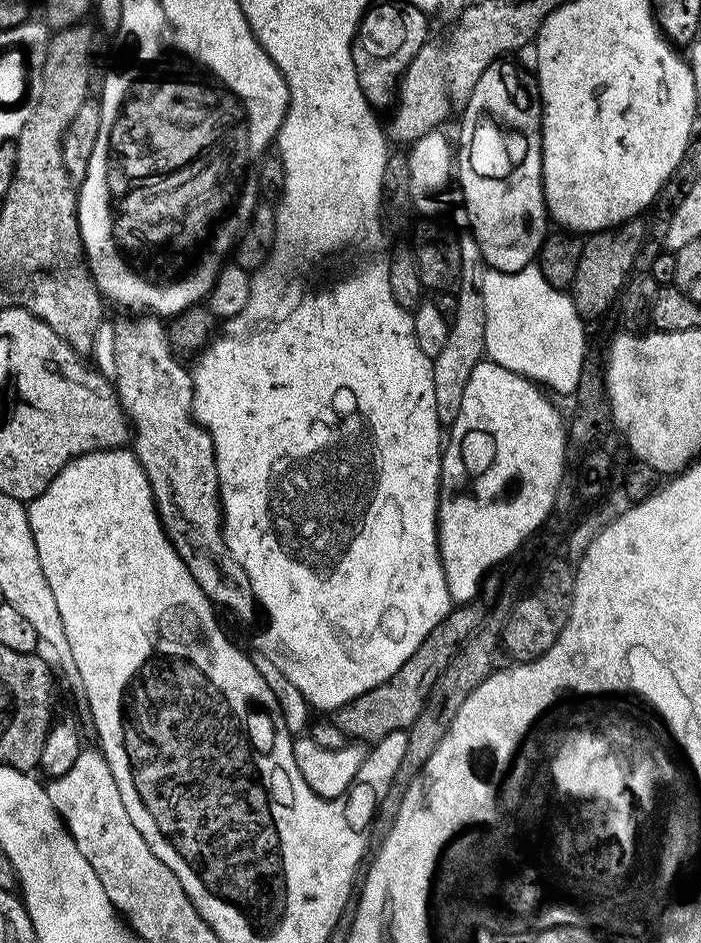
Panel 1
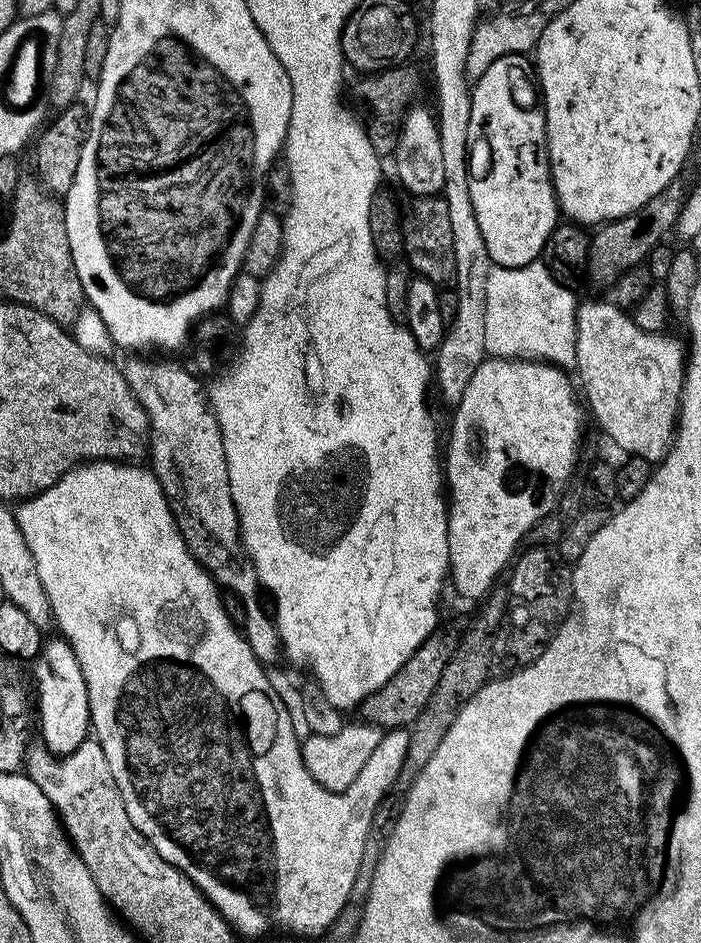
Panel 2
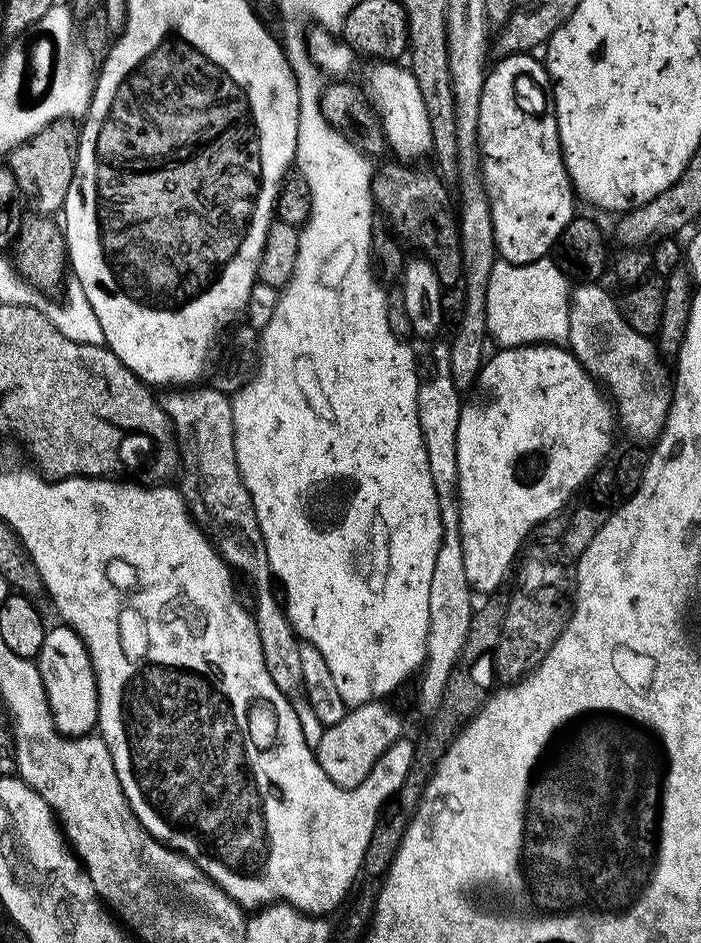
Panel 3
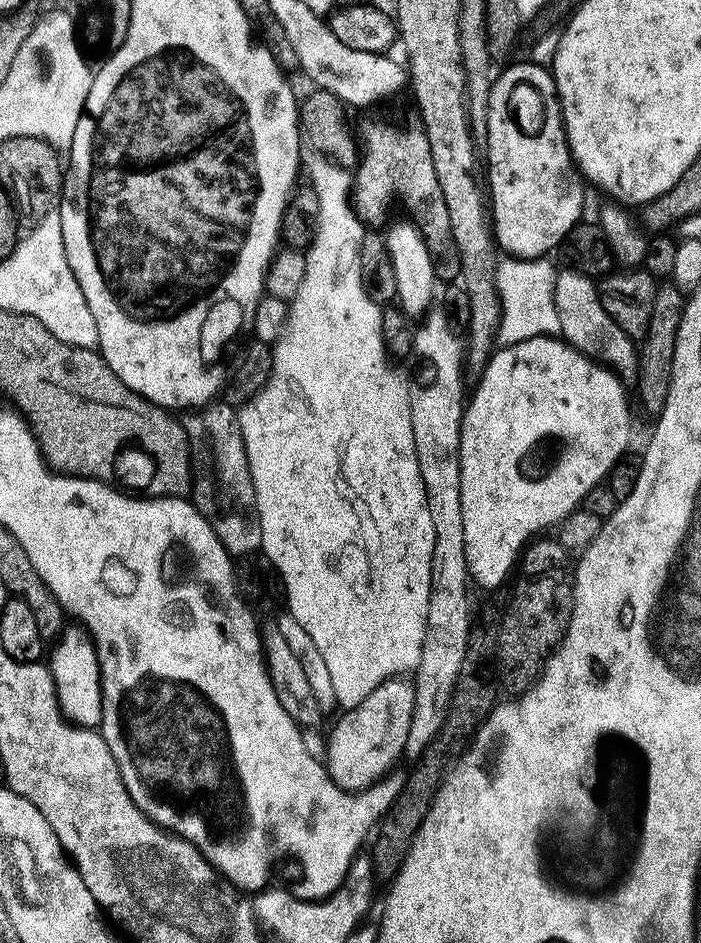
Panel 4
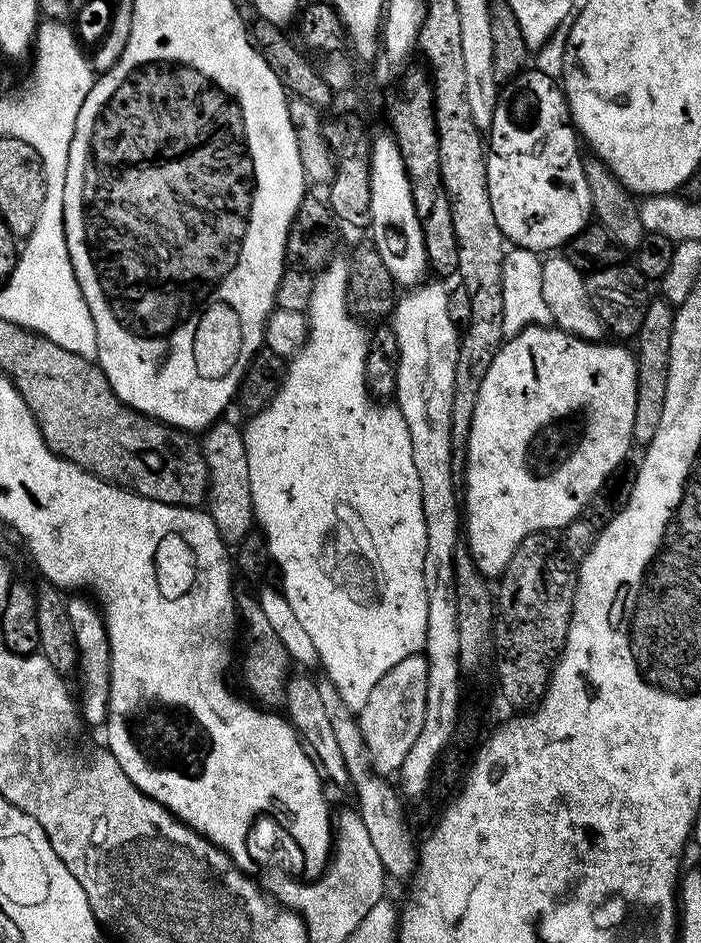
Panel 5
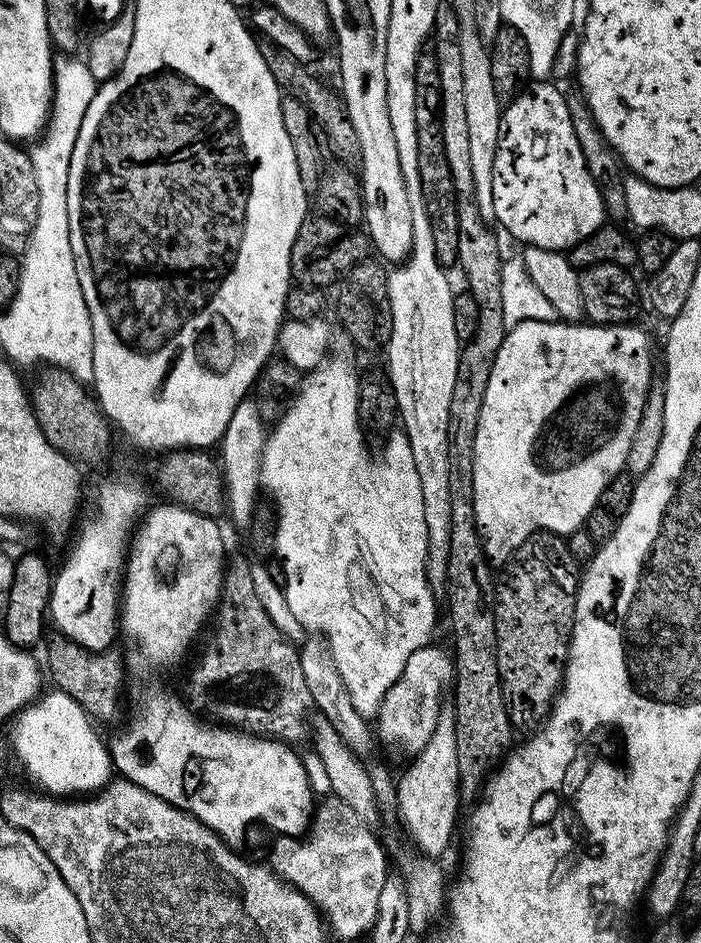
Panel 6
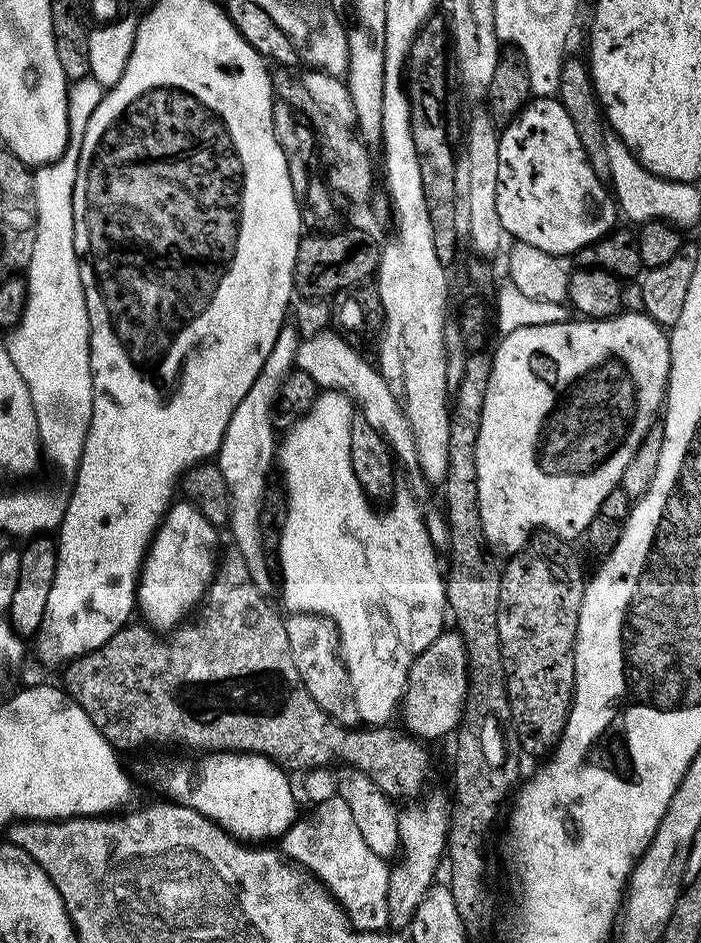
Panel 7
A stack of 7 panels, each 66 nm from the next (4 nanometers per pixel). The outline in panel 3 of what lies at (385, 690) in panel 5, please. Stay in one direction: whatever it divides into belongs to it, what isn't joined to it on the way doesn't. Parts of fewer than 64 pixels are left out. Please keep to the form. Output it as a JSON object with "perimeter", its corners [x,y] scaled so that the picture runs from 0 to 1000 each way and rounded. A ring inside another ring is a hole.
{"perimeter":[[[531,743],[501,750],[482,768],[464,771],[455,789],[448,792],[451,806],[472,828],[504,837],[521,825],[545,799],[572,782],[573,766],[549,743]]]}

